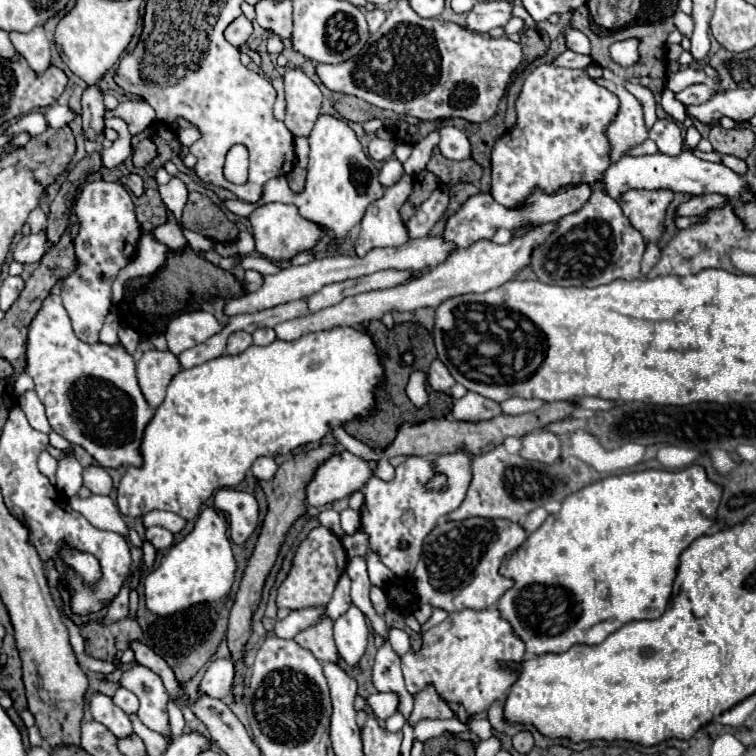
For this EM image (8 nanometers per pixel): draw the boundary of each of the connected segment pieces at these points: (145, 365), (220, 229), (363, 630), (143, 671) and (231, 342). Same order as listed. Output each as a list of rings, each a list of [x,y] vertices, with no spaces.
[[[148,350],[142,354],[142,358],[136,364],[136,374],[142,394],[152,408],[158,408],[162,404],[166,388],[174,378],[174,374],[178,372],[180,372],[180,362],[172,352]]]
[[[190,192],[190,200],[182,214],[186,230],[208,234],[218,242],[234,242],[238,238],[238,226],[230,222],[220,206],[200,192]]]
[[[352,604],[350,610],[334,622],[334,640],[338,654],[348,666],[356,666],[366,650],[368,640],[368,622],[366,616]]]
[[[132,664],[128,670],[122,672],[120,686],[126,690],[134,692],[140,700],[140,710],[142,710],[142,724],[148,726],[150,730],[166,736],[168,732],[168,716],[166,716],[166,702],[168,694],[166,688],[160,680],[158,674],[148,670],[146,666]]]
[[[234,332],[228,336],[228,346],[226,352],[228,354],[240,354],[244,352],[248,346],[252,346],[252,336],[248,332]]]

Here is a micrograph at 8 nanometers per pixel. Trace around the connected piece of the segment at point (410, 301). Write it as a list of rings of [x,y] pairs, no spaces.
[[[542,224],[536,230],[528,232],[524,238],[514,238],[512,242],[508,242],[504,246],[498,246],[492,240],[474,242],[468,248],[456,250],[444,264],[426,270],[424,276],[420,276],[418,280],[412,280],[404,286],[394,286],[388,290],[374,290],[374,292],[348,296],[340,304],[324,308],[316,314],[308,314],[308,316],[300,316],[300,318],[282,322],[274,328],[274,332],[280,340],[290,342],[290,340],[300,338],[304,332],[320,332],[320,330],[330,330],[334,326],[360,326],[360,322],[380,320],[384,314],[394,312],[394,310],[406,312],[406,310],[416,310],[420,306],[436,308],[440,302],[444,302],[452,296],[460,296],[466,292],[488,292],[504,282],[512,280],[524,266],[530,266],[530,254],[534,250],[534,246],[544,242],[554,228],[556,228],[556,224]]]

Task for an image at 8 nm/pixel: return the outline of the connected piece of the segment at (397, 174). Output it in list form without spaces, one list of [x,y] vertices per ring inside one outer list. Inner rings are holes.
[[[390,158],[384,162],[384,166],[380,170],[380,182],[382,182],[382,186],[388,188],[388,186],[396,184],[402,178],[402,174],[404,174],[402,162],[398,162],[396,158]]]

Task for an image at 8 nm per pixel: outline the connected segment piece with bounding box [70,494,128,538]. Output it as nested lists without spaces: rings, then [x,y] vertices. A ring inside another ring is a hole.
[[[78,494],[70,498],[70,506],[80,512],[90,524],[94,524],[100,530],[112,530],[128,538],[128,526],[124,524],[116,504],[110,496],[92,496],[88,500],[82,500]]]

